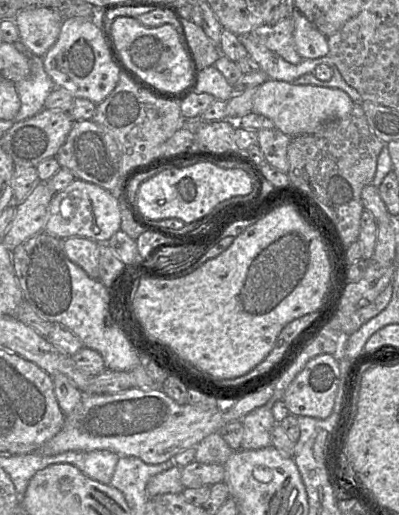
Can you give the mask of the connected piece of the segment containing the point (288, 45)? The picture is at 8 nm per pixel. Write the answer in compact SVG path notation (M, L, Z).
M294 16L287 17L276 24L265 24L255 28L251 37L259 44L277 53L291 64L303 59L294 43Z

